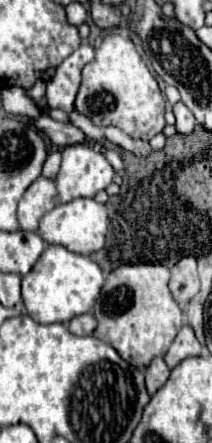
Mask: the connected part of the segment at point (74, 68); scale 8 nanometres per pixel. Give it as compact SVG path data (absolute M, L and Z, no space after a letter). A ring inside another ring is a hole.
M83 42L71 56L67 56L67 60L63 60L63 64L55 70L55 76L47 82L45 100L51 108L61 108L65 112L73 110L73 100L81 84L81 68L91 62L93 56L95 48Z

